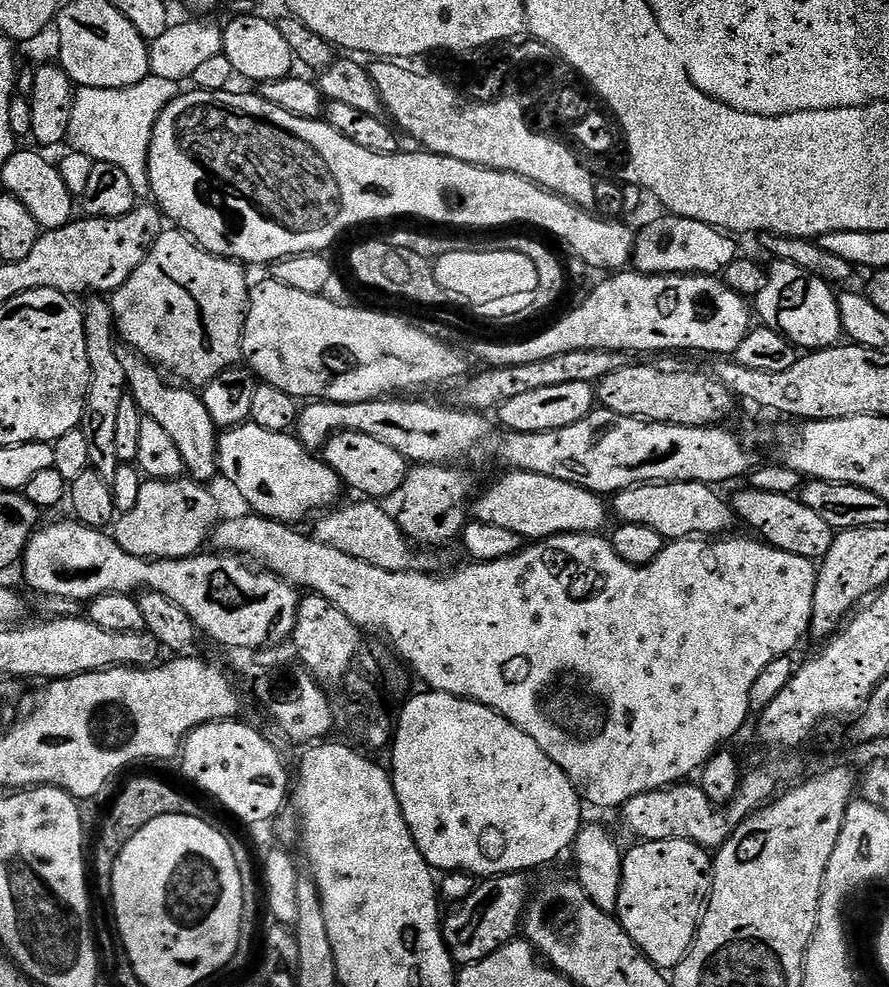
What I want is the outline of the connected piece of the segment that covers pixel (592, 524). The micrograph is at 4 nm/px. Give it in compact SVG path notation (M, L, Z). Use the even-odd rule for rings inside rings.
M508 470L501 480L496 480L484 493L477 495L475 519L483 524L502 526L514 530L525 541L545 540L563 532L603 533L609 527L610 508L603 495L574 486L570 482L558 482L558 478L546 478L546 474Z

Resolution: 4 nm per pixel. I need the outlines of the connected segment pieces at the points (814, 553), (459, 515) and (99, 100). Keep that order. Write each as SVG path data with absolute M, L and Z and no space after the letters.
M745 486L741 492L730 496L730 503L741 525L749 524L753 528L751 531L765 544L778 550L786 550L786 554L798 554L807 560L819 562L824 559L826 550L830 550L836 537L830 522L824 521L795 495L770 494L766 490Z
M418 464L409 467L408 477L404 479L404 487L398 493L400 512L398 523L413 545L444 544L448 536L461 531L466 523L466 515L460 507L471 501L472 476L463 472L463 467L447 464Z
M148 75L142 83L125 88L80 88L76 93L74 114L70 118L67 147L73 152L86 154L93 162L110 162L110 166L118 166L130 178L130 186L134 186L137 201L148 202L152 200L152 187L148 173L148 155L150 142L154 134L154 126L166 110L166 106L174 97L181 95L182 88L179 83L169 79Z

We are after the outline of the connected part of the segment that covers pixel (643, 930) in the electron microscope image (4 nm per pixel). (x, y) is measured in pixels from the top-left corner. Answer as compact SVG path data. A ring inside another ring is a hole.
M646 840L636 842L632 849L623 853L624 865L622 866L622 886L618 894L618 906L614 913L626 934L638 946L641 954L661 970L674 970L686 958L686 954L696 941L696 930L700 927L700 918L708 902L708 894L712 891L712 861L713 857L698 844L691 844L689 840Z

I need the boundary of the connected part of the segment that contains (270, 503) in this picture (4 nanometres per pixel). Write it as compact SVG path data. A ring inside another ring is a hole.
M249 422L221 431L219 437L219 475L236 487L237 494L255 515L295 525L300 522L296 520L306 519L308 512L327 510L341 499L340 475L305 448L295 435L262 430L262 426Z

